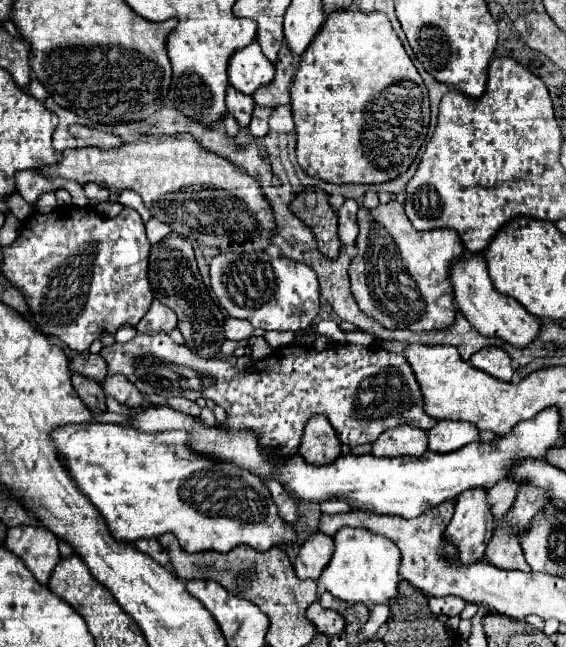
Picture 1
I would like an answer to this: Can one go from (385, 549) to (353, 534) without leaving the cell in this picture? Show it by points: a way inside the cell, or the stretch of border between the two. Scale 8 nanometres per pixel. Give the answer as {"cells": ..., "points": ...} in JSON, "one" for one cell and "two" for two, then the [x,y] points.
{"cells":"one","points":[[368,546]]}

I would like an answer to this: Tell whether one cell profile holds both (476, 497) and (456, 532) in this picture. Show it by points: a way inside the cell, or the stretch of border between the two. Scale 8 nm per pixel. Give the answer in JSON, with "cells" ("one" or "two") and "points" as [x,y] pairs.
{"cells":"one","points":[[460,534]]}

